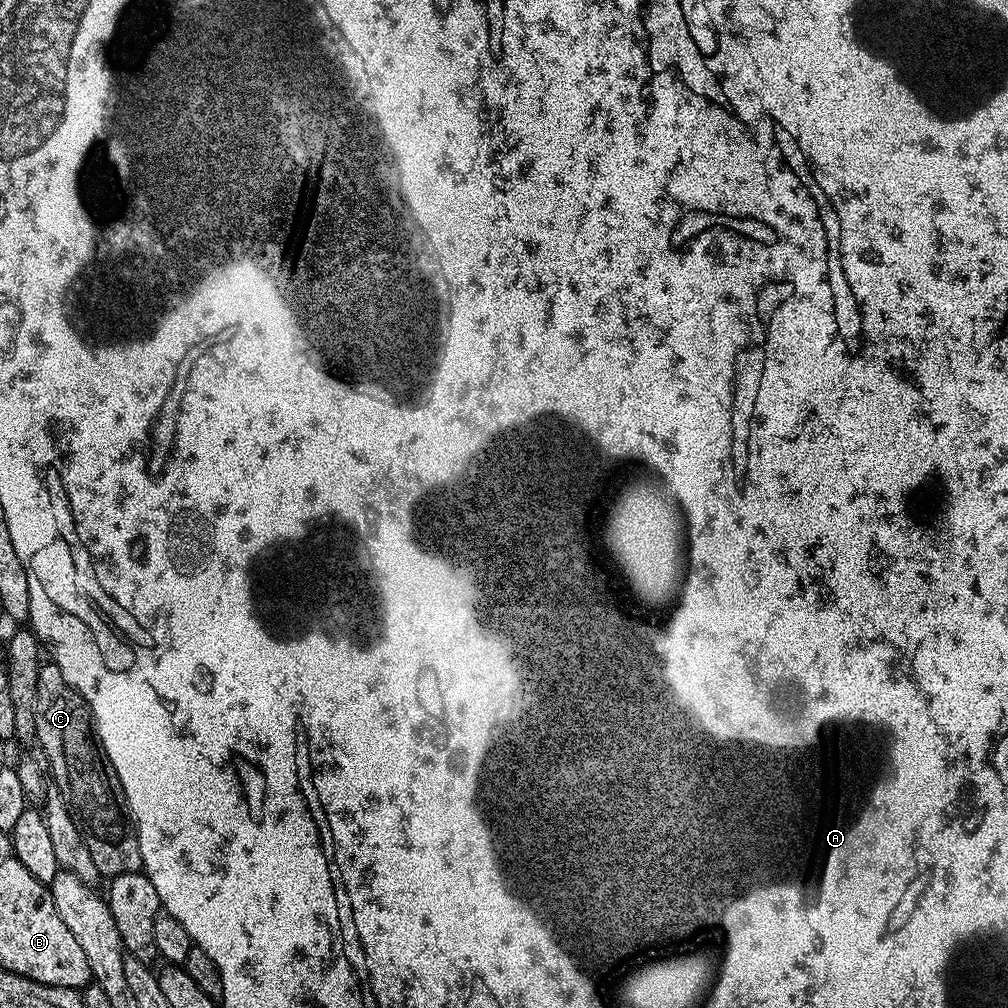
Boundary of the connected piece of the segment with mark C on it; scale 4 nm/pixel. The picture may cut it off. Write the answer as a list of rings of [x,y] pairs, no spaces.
[[[51,662],[41,663],[38,674],[35,743],[40,744],[44,751],[43,759],[51,783],[62,794],[70,810],[70,818],[74,818],[74,826],[78,826],[78,834],[82,834],[82,842],[86,842],[86,847],[90,849],[94,866],[98,866],[101,877],[111,878],[141,871],[144,863],[136,826],[118,782],[118,774],[100,746],[92,711],[78,690],[62,678],[62,670]]]

